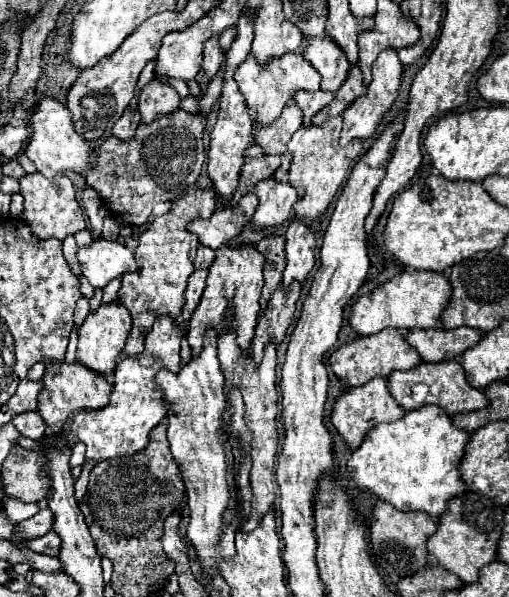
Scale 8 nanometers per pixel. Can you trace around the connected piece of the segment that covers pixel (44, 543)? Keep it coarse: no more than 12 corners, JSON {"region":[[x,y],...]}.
{"region":[[50,531],[46,537],[26,543],[32,551],[58,555],[60,537]]}

